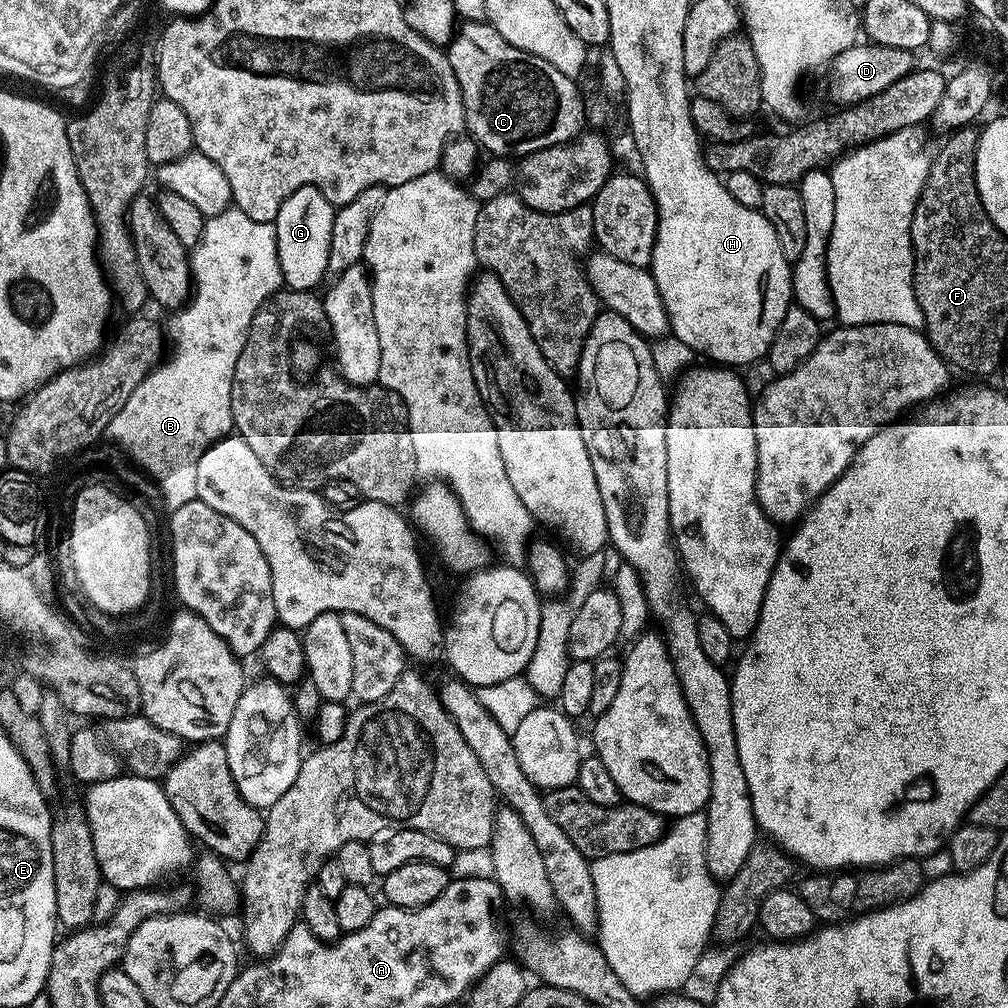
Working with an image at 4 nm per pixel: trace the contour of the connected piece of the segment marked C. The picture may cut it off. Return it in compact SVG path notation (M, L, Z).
M484 20L461 23L446 45L446 55L450 70L454 70L454 78L458 78L458 90L462 90L467 135L493 157L523 158L555 144L568 144L585 131L586 100L576 89L577 81L550 66L550 62L526 50L518 50L518 46L510 46L492 24Z

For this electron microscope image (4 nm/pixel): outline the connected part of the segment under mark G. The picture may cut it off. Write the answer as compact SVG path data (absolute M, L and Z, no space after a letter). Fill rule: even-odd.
M302 186L282 202L274 221L278 266L284 284L293 292L319 289L320 279L329 275L330 230L334 230L336 208L314 186Z

